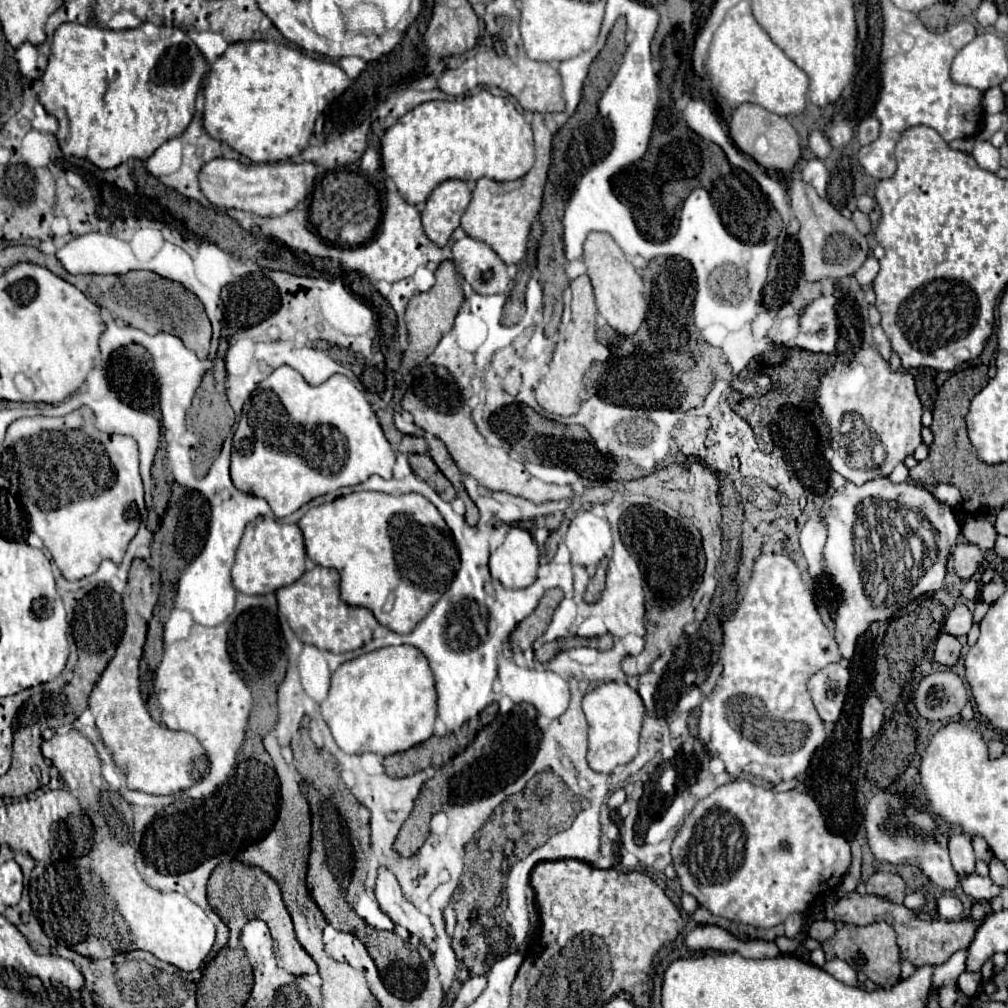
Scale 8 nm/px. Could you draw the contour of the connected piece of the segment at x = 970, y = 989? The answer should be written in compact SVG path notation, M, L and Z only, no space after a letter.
M970 972L960 974L960 978L958 978L960 992L964 992L966 996L976 996L978 986L980 986L980 976L978 974L970 974Z

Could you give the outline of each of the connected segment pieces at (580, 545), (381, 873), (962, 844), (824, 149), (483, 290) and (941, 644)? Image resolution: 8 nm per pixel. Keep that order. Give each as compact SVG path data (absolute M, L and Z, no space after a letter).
M580 510L566 532L566 546L578 566L596 566L612 548L610 524L588 510Z
M384 866L378 868L378 878L376 878L374 892L376 892L376 900L378 900L380 908L396 924L404 926L410 934L418 936L424 946L430 946L436 940L436 932L432 928L428 916L424 916L410 902L406 902L406 898L400 892L400 884L398 884L396 876Z
M962 832L952 834L950 840L948 840L948 848L950 848L952 866L954 866L954 870L958 872L958 876L972 874L972 872L974 872L976 856L974 856L974 850L972 850L970 836L966 836L966 834L962 834Z
M814 130L814 132L810 134L810 142L808 142L808 146L810 146L810 150L812 150L820 160L828 158L830 152L832 152L830 142L826 140L826 136L824 136L820 130Z
M464 236L452 246L454 262L460 264L464 280L478 294L502 294L506 292L510 278L506 274L506 264L498 254L476 238Z
M940 634L934 646L934 662L944 666L954 666L960 658L960 642L950 634Z

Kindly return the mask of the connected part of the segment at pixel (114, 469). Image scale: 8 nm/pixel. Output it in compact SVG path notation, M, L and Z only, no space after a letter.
M82 406L62 418L26 416L8 426L2 444L2 448L10 446L16 452L16 462L20 466L20 496L28 512L30 526L38 534L30 531L26 542L34 548L44 550L50 563L54 558L55 580L66 578L74 582L84 576L90 576L98 570L104 558L120 564L128 542L134 538L140 526L144 512L144 490L138 472L138 446L134 438L100 432L94 422L96 416L88 406Z

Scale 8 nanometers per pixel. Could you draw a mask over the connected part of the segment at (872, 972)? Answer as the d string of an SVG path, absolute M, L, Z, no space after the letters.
M874 922L870 926L844 926L830 940L822 944L826 958L842 958L856 970L864 972L872 982L882 988L890 988L900 980L900 948L896 942L896 932L886 922Z

